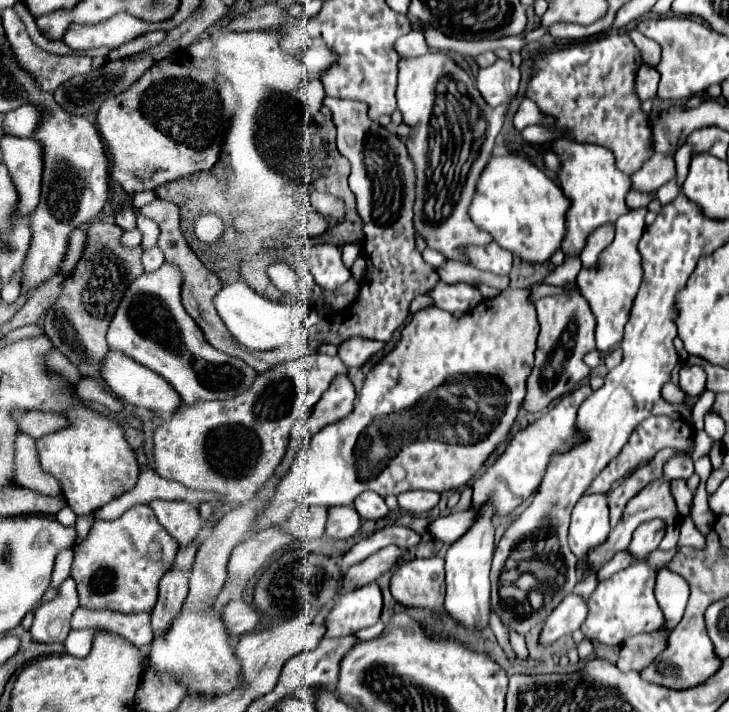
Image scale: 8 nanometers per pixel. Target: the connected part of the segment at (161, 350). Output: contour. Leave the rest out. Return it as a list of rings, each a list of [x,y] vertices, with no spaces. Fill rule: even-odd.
[[[168,262],[160,270],[134,280],[108,328],[110,348],[124,352],[138,364],[160,374],[186,404],[194,404],[196,400],[226,400],[246,392],[256,372],[242,360],[214,350],[204,340],[202,330],[180,302],[180,286],[182,274]]]

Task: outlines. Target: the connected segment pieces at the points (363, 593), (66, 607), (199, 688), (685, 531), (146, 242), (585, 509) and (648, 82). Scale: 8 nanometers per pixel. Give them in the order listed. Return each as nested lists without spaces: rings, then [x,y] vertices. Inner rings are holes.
[[[374,582],[346,592],[334,602],[330,614],[324,620],[324,638],[342,638],[356,634],[358,630],[376,624],[380,620],[380,610],[382,594]]]
[[[68,576],[58,586],[58,596],[52,602],[38,606],[30,634],[40,642],[62,642],[70,632],[72,612],[78,608],[76,582]]]
[[[214,602],[208,604],[206,610],[182,608],[174,622],[168,626],[168,630],[156,640],[152,640],[150,666],[174,676],[182,676],[188,686],[188,692],[216,696],[236,688],[240,666],[228,642],[226,626],[222,624]]]
[[[690,517],[682,521],[680,527],[679,544],[681,546],[692,546],[694,548],[704,548],[706,546],[705,536],[694,526]]]
[[[138,214],[138,230],[144,234],[142,250],[148,250],[148,248],[152,248],[152,246],[158,244],[158,234],[160,234],[160,230],[158,230],[158,224],[156,224],[154,220]]]
[[[584,494],[572,510],[570,550],[576,558],[586,556],[592,548],[606,542],[610,534],[606,494]]]
[[[642,64],[642,66],[638,68],[634,92],[636,92],[636,96],[638,96],[640,102],[646,102],[646,100],[650,100],[650,98],[656,98],[658,80],[660,80],[660,74],[658,74],[652,66]]]

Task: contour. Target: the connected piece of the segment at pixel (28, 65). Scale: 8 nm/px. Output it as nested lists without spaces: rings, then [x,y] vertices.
[[[6,8],[2,12],[2,24],[4,24],[4,30],[6,30],[6,38],[8,42],[12,44],[12,50],[18,58],[18,62],[36,78],[38,84],[42,84],[42,90],[46,92],[54,92],[60,84],[64,84],[66,80],[70,80],[72,76],[76,74],[88,74],[92,70],[92,58],[88,56],[56,56],[56,54],[50,54],[50,52],[44,52],[40,50],[28,36],[24,24],[20,22],[18,14],[12,10],[12,8]]]

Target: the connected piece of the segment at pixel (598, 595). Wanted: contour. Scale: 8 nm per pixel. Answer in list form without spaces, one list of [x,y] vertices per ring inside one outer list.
[[[642,562],[610,576],[608,580],[598,582],[596,590],[588,600],[590,614],[580,628],[582,634],[588,636],[590,640],[600,640],[602,644],[620,644],[628,636],[660,628],[664,616],[654,598],[654,582],[656,582],[656,572]]]

